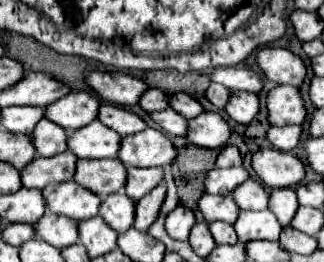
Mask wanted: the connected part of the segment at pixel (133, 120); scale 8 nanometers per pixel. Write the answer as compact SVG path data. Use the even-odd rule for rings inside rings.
M112 103L100 105L98 119L100 119L104 125L108 125L110 129L118 131L122 137L140 133L144 127L148 127L148 123L146 123L140 115L136 115L136 113L128 111L128 109L124 109L124 107L112 105Z

